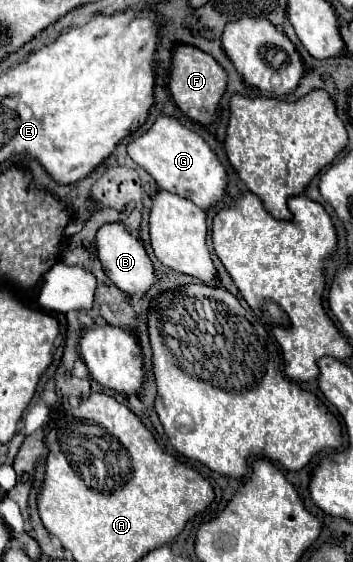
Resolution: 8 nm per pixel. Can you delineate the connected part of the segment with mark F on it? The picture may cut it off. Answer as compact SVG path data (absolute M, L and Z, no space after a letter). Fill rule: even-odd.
M177 46L173 54L169 90L175 104L181 108L185 116L195 122L209 122L217 116L217 108L223 92L227 90L227 72L217 64L213 56L195 48L195 46Z

